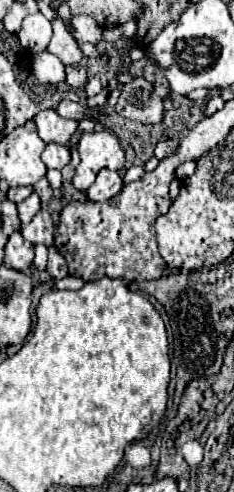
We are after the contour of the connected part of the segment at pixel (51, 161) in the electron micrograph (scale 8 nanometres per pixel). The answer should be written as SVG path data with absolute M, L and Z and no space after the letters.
M47 144L45 152L43 152L43 162L47 168L55 168L61 170L65 164L69 164L71 154L69 148L63 144Z

